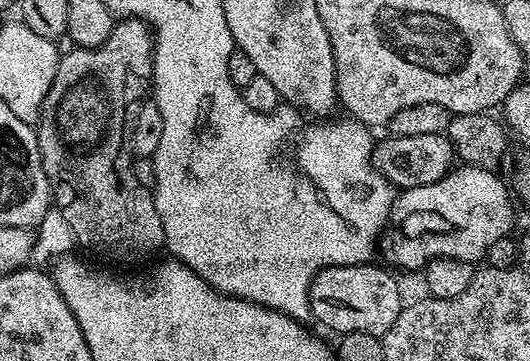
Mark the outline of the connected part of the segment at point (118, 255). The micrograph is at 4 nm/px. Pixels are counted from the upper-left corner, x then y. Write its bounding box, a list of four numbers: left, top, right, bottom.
[34,18,164,262]

